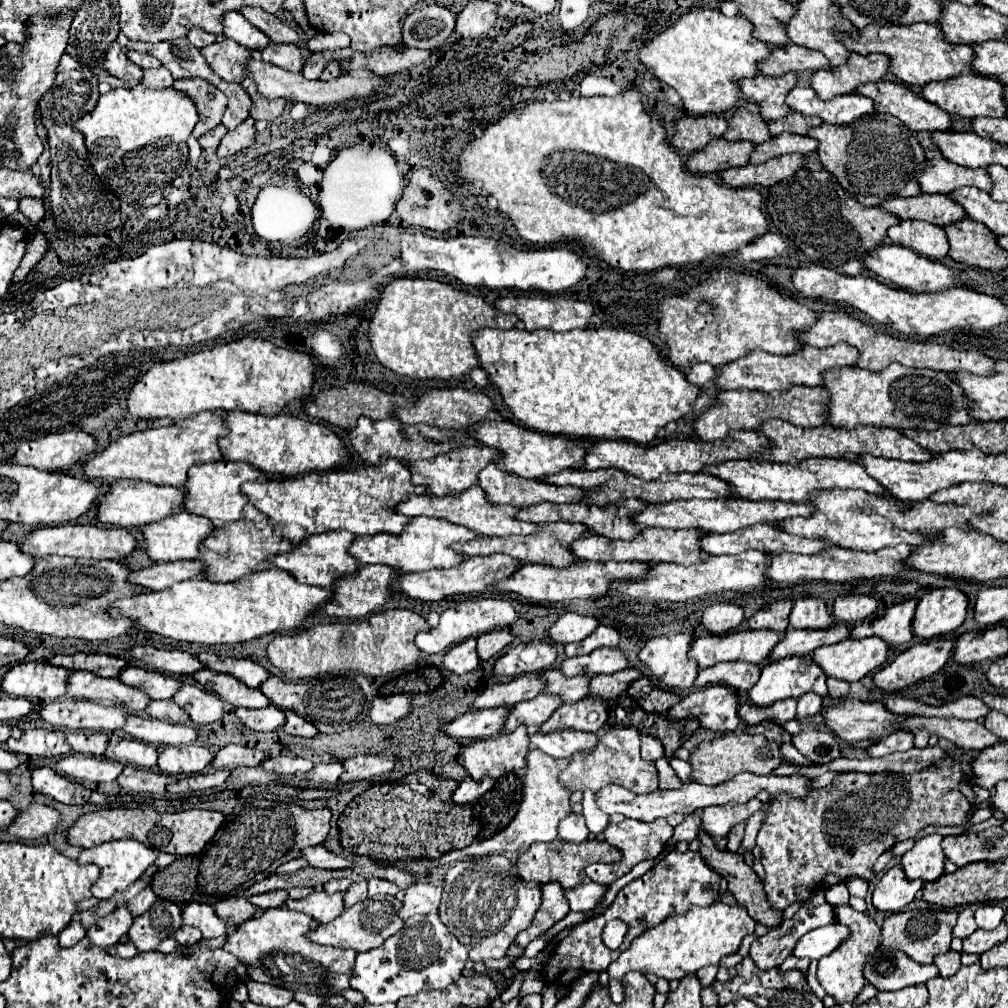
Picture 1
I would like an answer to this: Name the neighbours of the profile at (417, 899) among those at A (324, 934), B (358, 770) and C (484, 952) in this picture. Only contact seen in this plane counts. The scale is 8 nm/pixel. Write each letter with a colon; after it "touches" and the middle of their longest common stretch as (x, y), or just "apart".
A: touches (398, 912)
B: apart
C: touches (440, 898)

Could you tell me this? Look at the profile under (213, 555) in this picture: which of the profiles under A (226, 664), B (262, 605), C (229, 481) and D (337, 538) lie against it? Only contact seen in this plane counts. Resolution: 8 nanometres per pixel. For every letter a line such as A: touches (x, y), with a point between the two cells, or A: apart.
A: apart
B: touches (232, 580)
C: touches (237, 519)
D: touches (279, 553)

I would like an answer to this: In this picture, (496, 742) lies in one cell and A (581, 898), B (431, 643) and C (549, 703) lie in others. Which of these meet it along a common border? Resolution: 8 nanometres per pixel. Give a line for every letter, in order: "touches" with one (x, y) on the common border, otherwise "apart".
A: apart
B: apart
C: touches (515, 729)

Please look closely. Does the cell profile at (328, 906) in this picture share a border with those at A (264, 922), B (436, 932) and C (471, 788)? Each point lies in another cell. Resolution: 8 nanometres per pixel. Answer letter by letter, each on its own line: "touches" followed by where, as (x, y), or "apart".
A: touches (302, 913)
B: apart
C: apart

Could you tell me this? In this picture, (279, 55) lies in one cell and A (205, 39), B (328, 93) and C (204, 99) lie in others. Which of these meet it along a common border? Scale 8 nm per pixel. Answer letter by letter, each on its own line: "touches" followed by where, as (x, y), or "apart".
A: apart
B: touches (280, 67)
C: apart

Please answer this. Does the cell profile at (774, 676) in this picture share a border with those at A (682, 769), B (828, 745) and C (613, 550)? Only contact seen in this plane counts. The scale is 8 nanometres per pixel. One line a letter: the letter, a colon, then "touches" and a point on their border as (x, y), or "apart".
A: apart
B: apart
C: apart

